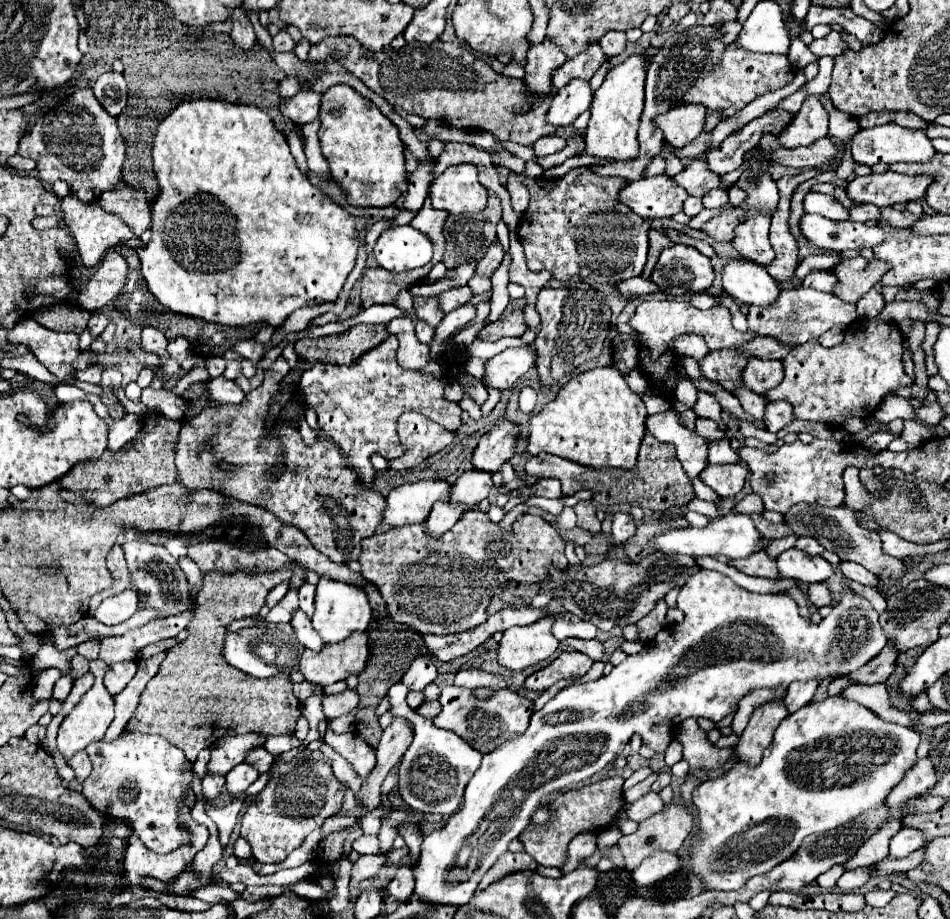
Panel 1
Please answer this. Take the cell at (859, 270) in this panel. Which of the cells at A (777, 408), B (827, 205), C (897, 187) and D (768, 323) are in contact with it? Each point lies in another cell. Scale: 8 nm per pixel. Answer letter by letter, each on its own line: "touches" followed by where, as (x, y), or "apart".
A: apart
B: apart
C: apart
D: touches (840, 300)

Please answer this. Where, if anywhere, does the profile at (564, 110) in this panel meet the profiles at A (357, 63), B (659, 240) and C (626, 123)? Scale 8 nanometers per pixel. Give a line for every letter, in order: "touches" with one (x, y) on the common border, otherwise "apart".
A: touches (548, 112)
B: apart
C: touches (591, 101)

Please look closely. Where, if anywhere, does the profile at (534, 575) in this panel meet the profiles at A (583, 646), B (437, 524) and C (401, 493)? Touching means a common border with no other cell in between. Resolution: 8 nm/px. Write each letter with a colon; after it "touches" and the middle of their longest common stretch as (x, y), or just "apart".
A: apart
B: touches (445, 531)
C: touches (407, 524)

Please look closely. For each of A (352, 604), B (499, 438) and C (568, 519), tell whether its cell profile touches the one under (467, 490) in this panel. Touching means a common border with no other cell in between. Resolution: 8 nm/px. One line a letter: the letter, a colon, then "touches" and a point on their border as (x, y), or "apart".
A: apart
B: touches (482, 470)
C: apart

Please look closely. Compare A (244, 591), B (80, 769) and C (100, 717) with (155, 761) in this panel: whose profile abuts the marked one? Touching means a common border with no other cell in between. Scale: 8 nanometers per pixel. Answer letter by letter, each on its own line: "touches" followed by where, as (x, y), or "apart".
A: touches (164, 737)
B: touches (91, 765)
C: touches (93, 741)

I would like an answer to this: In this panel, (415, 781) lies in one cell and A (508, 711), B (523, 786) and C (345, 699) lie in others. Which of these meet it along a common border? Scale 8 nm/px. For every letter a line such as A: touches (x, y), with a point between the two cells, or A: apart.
A: touches (458, 735)
B: touches (466, 786)
C: apart

